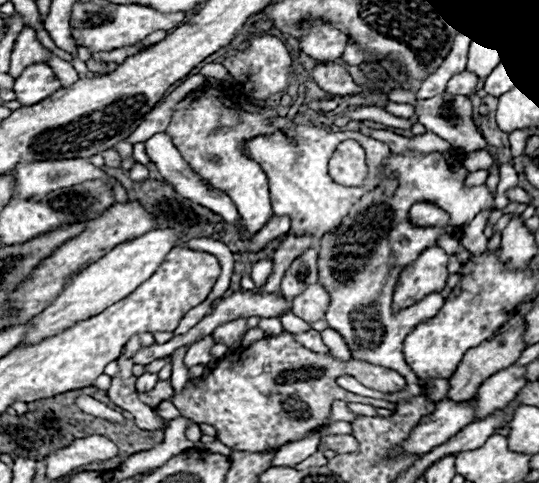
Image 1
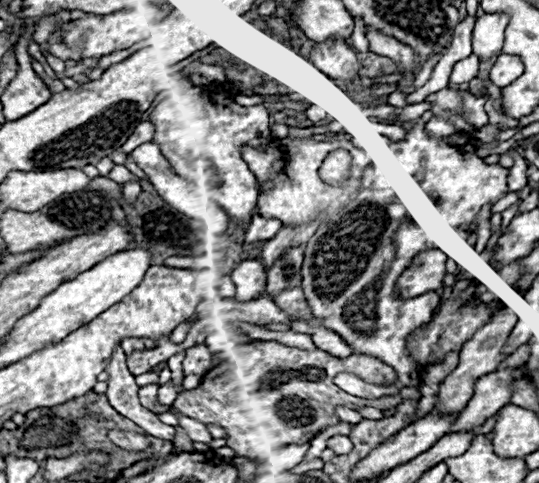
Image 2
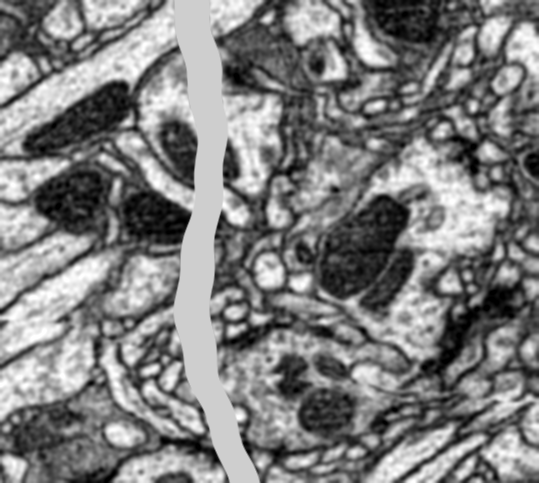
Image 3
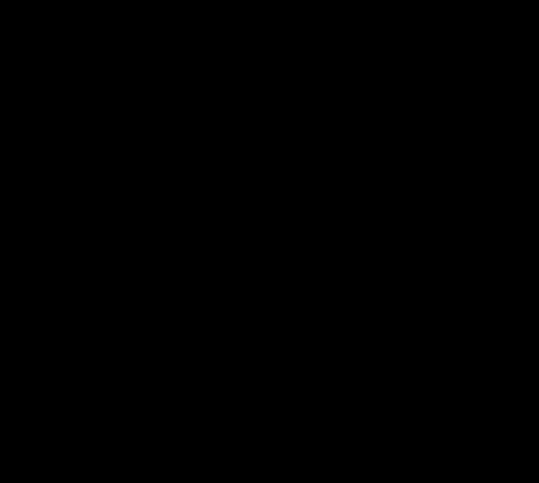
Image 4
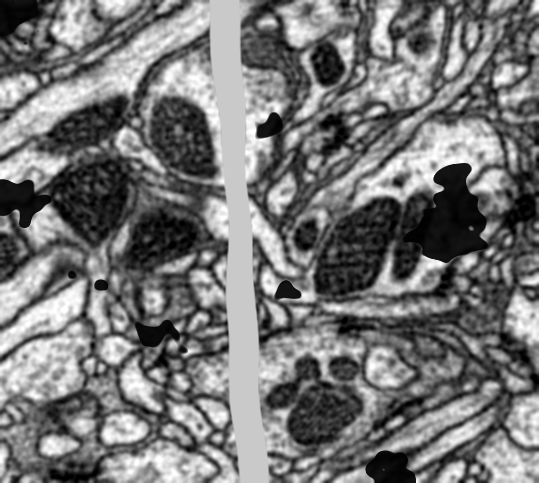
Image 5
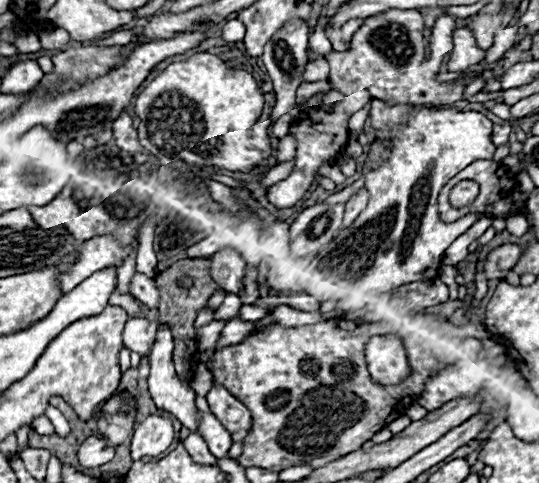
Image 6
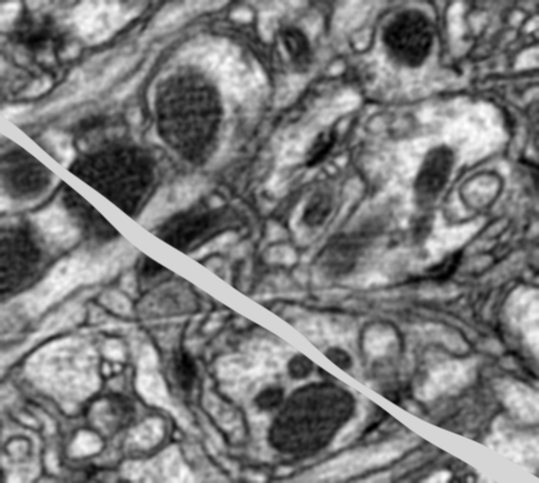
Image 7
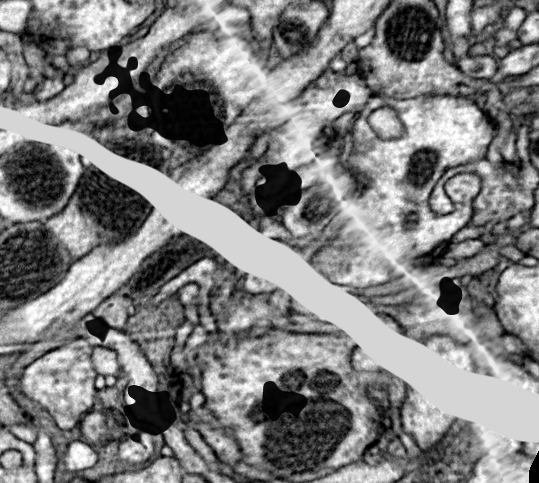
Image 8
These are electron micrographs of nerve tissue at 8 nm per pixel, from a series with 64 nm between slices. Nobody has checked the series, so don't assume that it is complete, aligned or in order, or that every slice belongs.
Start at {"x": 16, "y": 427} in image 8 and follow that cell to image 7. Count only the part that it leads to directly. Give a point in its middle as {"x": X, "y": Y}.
{"x": 23, "y": 417}

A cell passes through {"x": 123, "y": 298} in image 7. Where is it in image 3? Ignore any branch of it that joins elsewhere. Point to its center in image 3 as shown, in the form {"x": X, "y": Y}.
{"x": 110, "y": 329}

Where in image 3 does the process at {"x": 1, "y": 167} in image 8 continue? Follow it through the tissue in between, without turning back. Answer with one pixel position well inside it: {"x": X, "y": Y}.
{"x": 14, "y": 180}

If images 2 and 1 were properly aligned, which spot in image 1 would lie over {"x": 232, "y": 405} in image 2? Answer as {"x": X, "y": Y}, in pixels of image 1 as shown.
{"x": 230, "y": 399}

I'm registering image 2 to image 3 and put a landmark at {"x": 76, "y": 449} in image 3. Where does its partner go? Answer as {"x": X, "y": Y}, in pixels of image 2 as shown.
{"x": 82, "y": 450}

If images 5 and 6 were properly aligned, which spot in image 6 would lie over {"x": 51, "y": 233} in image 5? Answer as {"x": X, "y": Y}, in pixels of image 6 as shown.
{"x": 83, "y": 223}

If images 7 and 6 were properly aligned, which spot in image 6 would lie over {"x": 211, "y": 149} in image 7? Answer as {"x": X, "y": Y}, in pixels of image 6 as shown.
{"x": 218, "y": 146}

